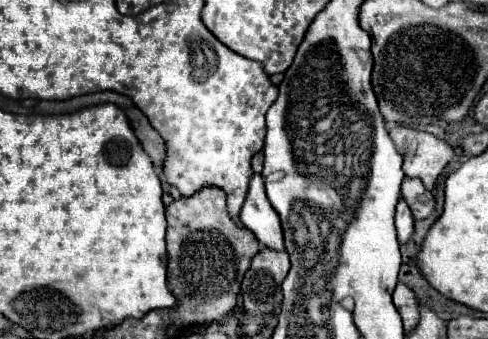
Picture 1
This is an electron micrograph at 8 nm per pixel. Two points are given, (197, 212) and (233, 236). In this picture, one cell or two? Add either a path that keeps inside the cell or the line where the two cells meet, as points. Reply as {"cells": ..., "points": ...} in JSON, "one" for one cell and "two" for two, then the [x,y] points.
{"cells":"one","points":[[215,224]]}

